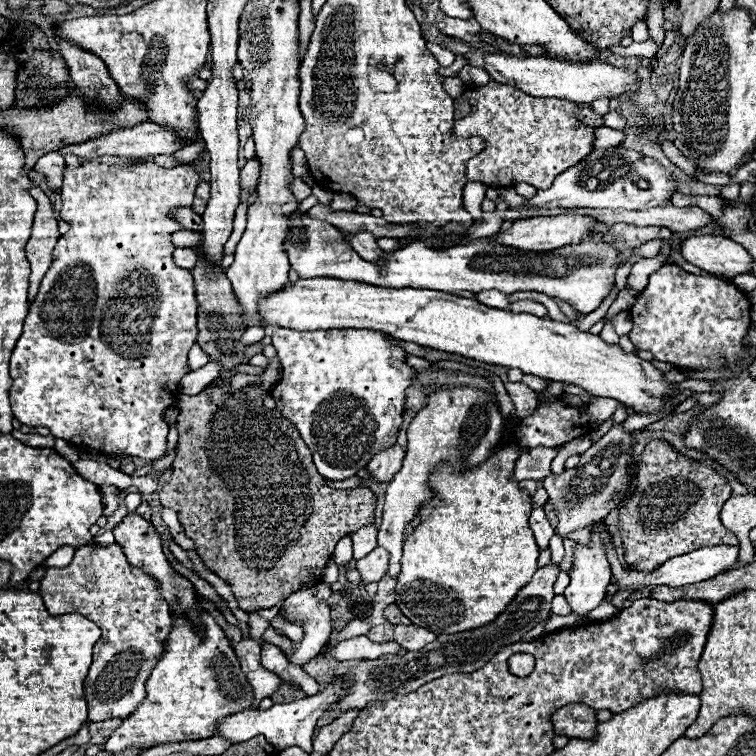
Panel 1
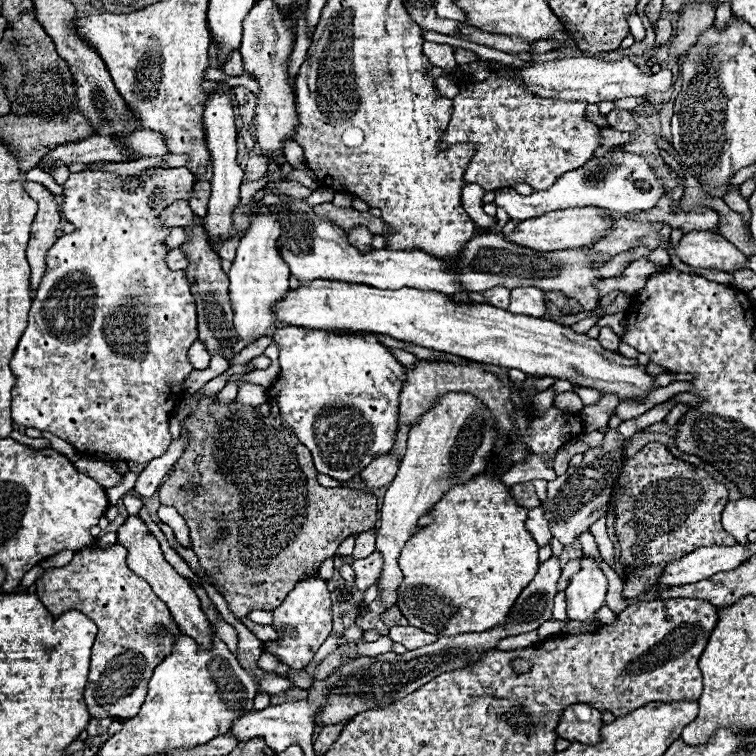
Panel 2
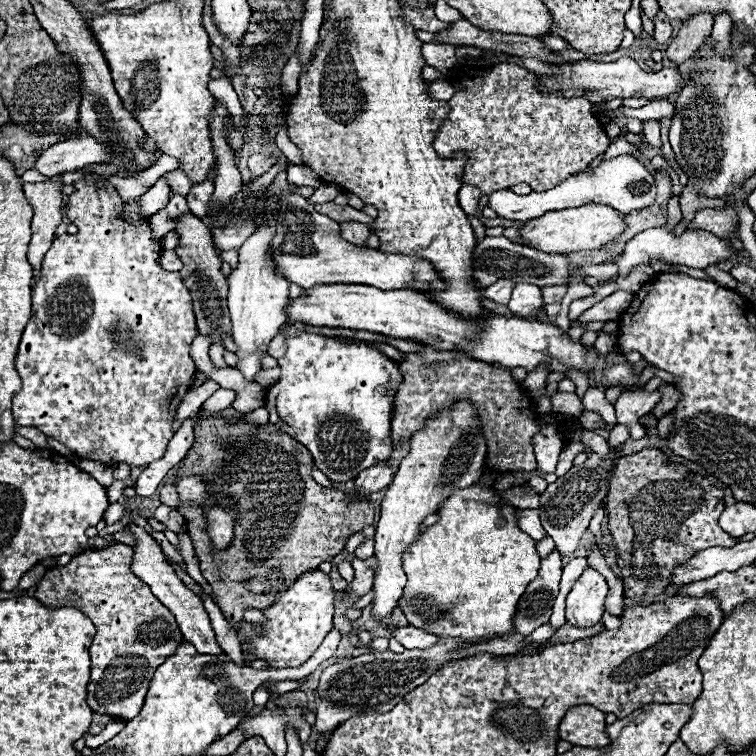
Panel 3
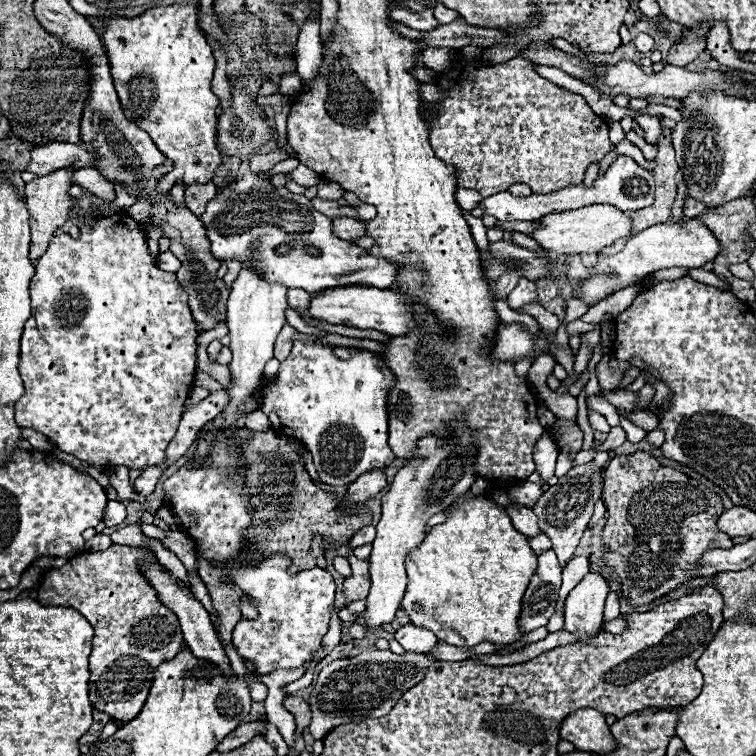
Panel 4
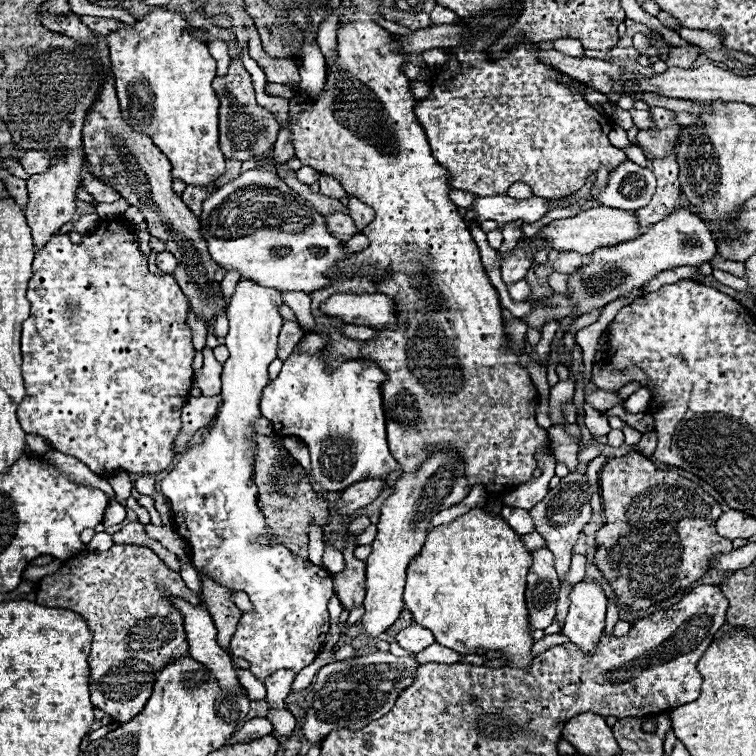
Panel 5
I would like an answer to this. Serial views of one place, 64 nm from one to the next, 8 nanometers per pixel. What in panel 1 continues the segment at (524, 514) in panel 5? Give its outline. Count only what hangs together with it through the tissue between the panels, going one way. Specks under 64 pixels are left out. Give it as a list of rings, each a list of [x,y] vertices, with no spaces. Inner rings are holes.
[[[536,506],[530,514],[530,528],[534,530],[534,536],[536,536],[536,542],[540,546],[540,550],[546,550],[548,544],[550,544],[550,538],[554,536],[554,528],[550,526],[546,514],[544,514],[544,508]]]

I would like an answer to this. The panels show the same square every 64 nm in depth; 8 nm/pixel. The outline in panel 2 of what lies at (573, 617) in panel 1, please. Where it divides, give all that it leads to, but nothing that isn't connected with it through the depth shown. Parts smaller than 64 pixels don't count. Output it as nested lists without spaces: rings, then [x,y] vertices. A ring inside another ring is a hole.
[[[551,618],[550,620],[544,622],[538,628],[539,641],[546,640],[546,638],[550,638],[550,636],[558,635],[567,622],[569,622],[568,618],[564,621],[558,621]]]

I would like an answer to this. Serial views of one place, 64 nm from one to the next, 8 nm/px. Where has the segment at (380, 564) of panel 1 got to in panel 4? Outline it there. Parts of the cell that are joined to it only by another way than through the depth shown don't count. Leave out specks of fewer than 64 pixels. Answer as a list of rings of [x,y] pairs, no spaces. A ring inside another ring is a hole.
[[[348,556],[352,566],[352,576],[344,580],[344,596],[348,602],[362,600],[370,592],[370,562],[358,560],[356,556]]]

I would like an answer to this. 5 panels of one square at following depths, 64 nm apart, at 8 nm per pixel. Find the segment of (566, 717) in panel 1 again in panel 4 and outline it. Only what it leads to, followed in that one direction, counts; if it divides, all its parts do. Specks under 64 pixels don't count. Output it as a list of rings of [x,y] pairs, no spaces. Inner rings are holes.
[[[580,708],[566,716],[560,726],[560,738],[584,752],[608,754],[616,748],[604,714],[594,708]]]

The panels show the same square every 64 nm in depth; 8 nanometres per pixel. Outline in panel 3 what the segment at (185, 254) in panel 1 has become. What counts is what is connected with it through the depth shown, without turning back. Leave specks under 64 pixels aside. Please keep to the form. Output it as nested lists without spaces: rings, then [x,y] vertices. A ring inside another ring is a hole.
[[[164,250],[162,252],[162,258],[160,258],[160,264],[166,268],[166,270],[172,270],[172,272],[176,272],[176,270],[182,270],[182,260],[178,258],[178,254],[174,252],[174,250]]]

